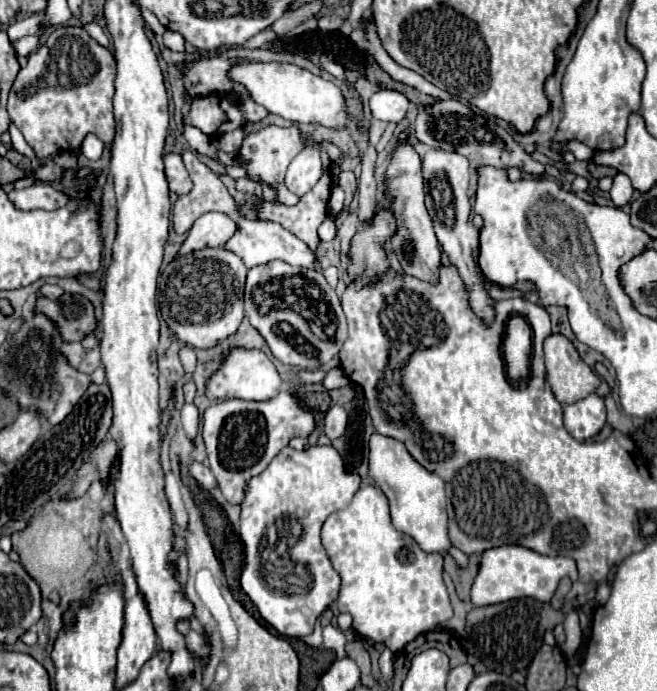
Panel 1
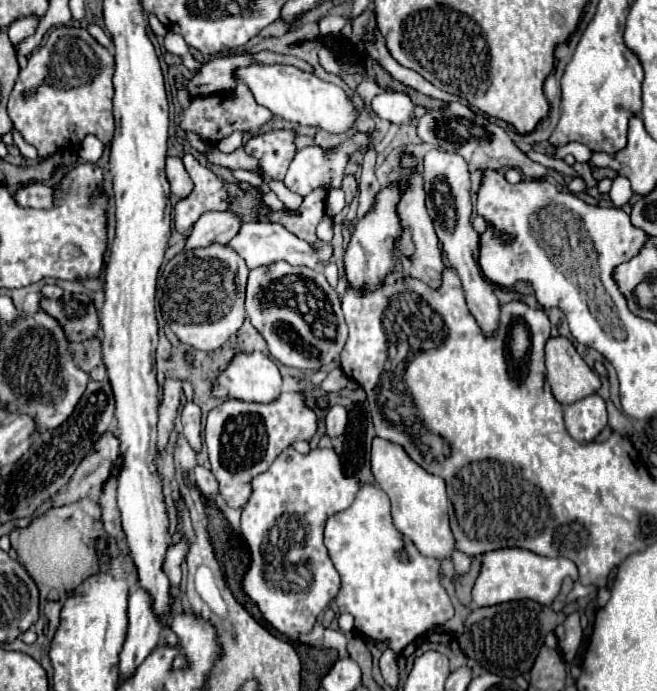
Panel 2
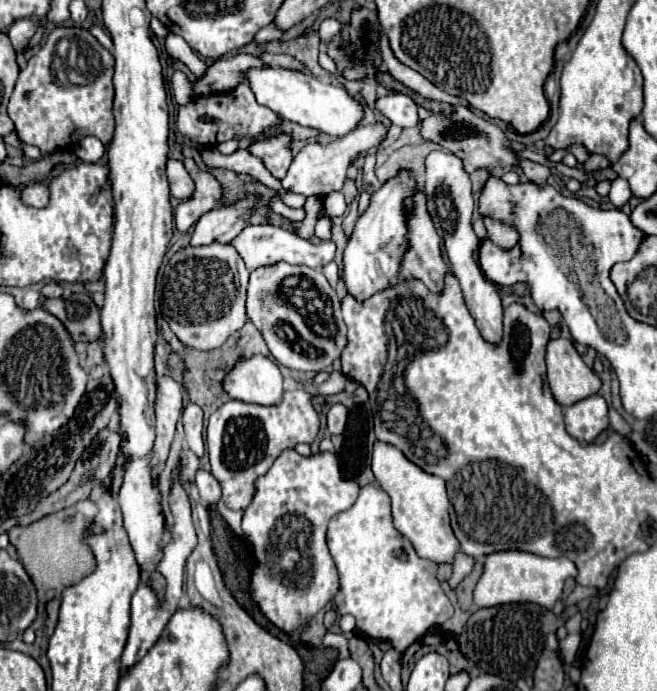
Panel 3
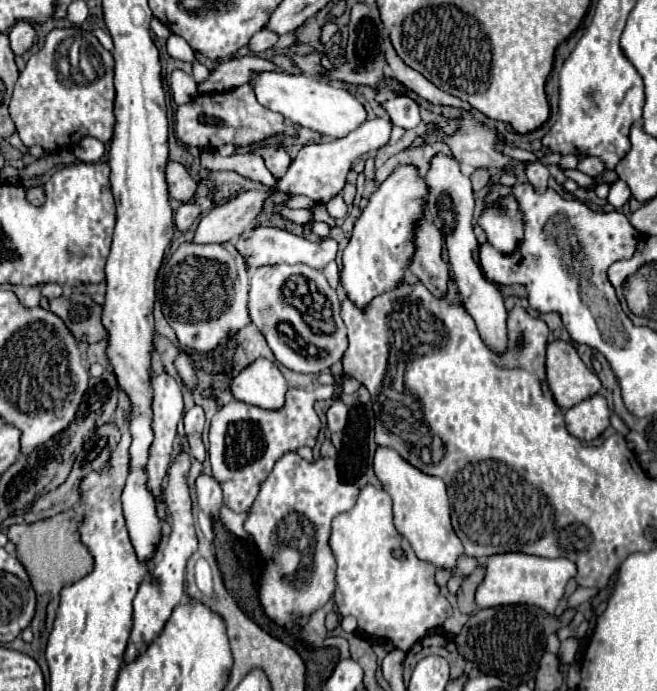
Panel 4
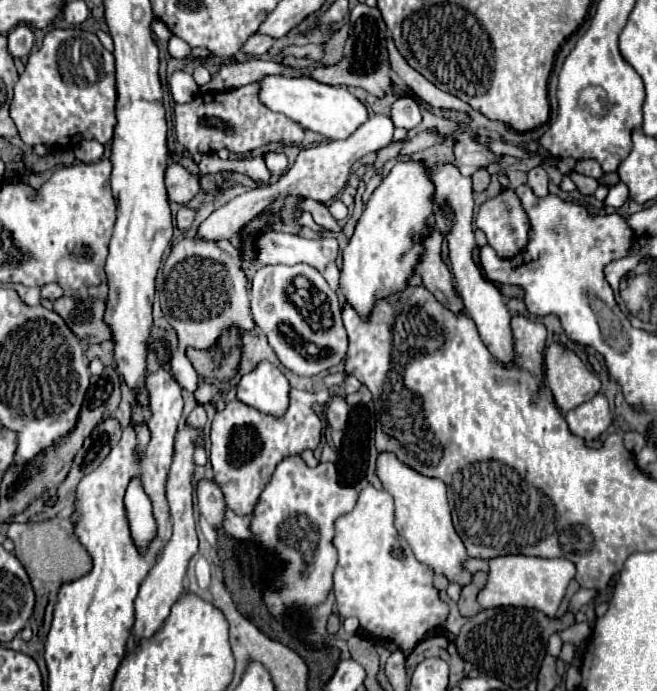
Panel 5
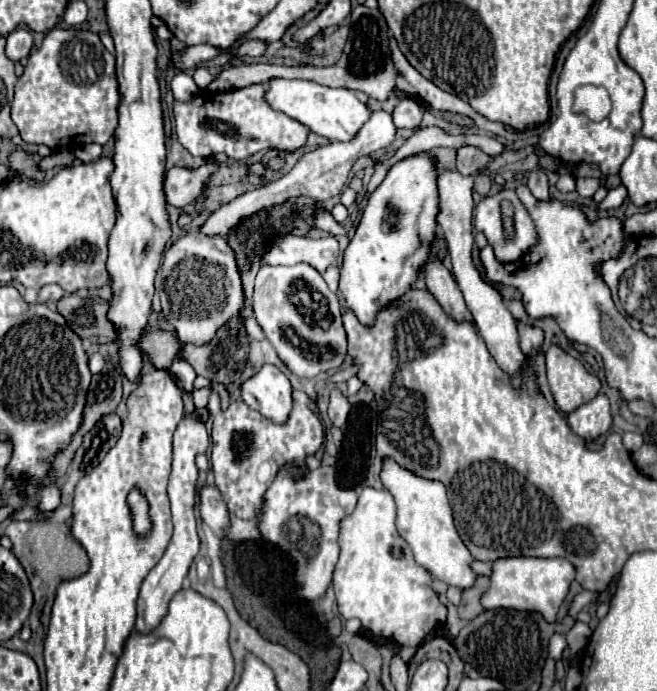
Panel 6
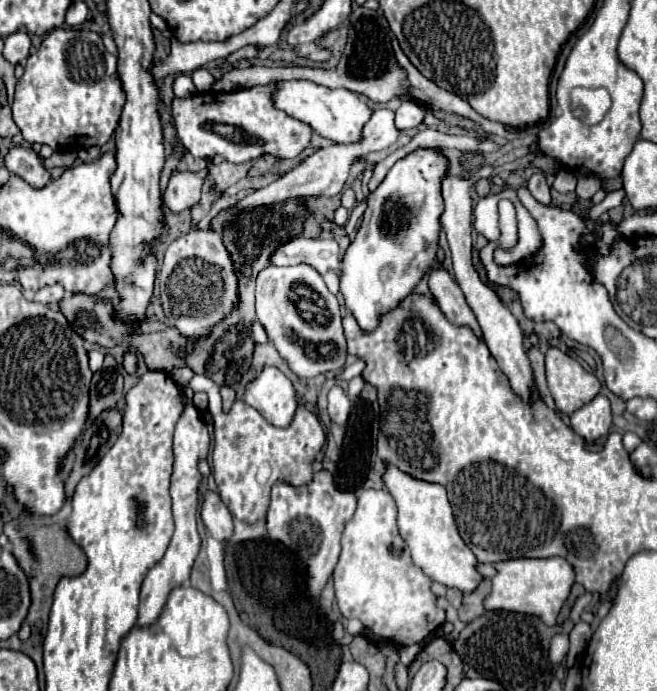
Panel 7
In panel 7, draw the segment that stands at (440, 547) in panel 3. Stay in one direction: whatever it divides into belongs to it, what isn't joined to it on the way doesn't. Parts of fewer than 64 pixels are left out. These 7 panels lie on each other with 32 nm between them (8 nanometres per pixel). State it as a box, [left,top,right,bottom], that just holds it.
[384,466,482,594]

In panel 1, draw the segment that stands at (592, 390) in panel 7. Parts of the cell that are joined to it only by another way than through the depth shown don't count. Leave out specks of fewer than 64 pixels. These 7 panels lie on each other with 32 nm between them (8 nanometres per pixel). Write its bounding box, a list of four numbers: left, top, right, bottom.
[544,336,600,406]

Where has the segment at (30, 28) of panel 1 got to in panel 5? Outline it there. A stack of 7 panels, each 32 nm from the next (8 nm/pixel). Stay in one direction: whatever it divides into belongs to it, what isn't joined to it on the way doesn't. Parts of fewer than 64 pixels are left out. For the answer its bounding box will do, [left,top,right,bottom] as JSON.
[8,24,34,58]

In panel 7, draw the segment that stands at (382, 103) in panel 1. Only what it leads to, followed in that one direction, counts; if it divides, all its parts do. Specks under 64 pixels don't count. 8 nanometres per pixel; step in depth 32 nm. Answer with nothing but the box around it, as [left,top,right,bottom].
[396,100,426,130]

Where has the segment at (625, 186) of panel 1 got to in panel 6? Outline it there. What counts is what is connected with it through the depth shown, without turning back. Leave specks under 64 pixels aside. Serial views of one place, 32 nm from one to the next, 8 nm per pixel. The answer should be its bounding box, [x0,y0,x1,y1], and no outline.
[598,186,626,212]

